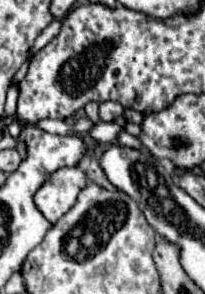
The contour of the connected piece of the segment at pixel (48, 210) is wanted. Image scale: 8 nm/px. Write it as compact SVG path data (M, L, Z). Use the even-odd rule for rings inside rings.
M62 167L38 189L34 203L50 223L56 223L64 213L70 211L86 183L88 177L80 167Z

